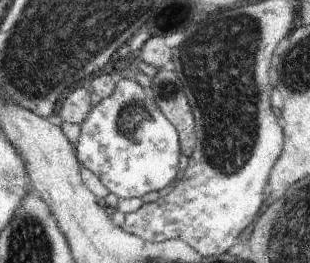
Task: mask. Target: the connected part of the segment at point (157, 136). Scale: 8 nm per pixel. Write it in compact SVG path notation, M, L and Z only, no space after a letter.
M117 78L114 92L91 108L89 116L80 124L80 138L75 149L82 167L93 172L100 182L119 199L142 198L144 194L159 191L180 178L181 153L179 136L174 124L166 119L156 106L152 87L141 87L135 80Z

